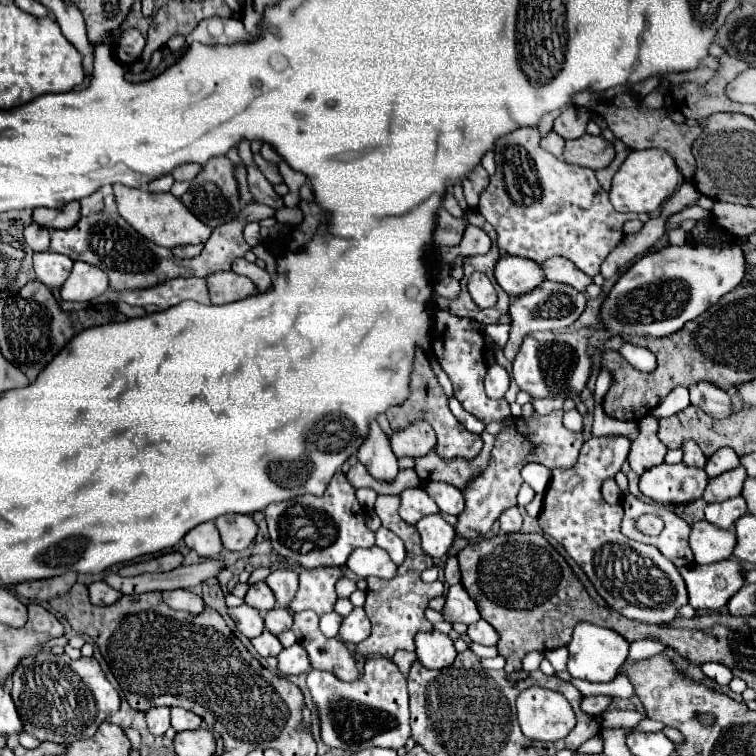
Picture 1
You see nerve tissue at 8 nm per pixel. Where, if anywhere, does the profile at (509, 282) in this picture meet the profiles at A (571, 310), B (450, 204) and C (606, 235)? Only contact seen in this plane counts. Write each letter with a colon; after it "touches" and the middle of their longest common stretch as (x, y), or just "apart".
A: touches (529, 290)
B: apart
C: touches (522, 256)

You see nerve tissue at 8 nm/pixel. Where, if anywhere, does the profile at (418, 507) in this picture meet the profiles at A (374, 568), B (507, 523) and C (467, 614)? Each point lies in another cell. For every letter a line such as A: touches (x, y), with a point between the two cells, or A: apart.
A: apart
B: apart
C: apart

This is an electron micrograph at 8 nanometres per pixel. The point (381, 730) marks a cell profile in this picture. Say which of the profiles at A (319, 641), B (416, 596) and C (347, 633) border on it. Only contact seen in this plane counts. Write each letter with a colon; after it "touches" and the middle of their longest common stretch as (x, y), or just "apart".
A: touches (335, 675)
B: touches (378, 655)
C: apart

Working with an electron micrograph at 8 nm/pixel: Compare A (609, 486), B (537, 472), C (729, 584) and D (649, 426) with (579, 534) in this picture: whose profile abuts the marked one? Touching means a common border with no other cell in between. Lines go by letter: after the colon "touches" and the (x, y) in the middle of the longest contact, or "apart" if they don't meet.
A: touches (600, 491)
B: touches (548, 483)
C: touches (685, 584)
D: touches (629, 450)

